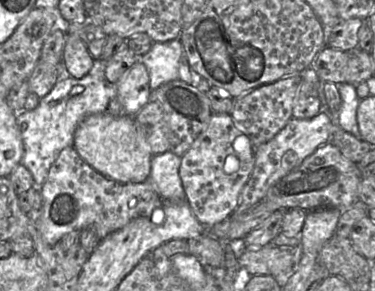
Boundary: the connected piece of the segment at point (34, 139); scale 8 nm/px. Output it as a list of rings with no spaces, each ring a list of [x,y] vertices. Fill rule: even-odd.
[[[90,74],[82,79],[63,75],[53,89],[40,99],[34,110],[17,113],[17,124],[24,145],[21,164],[32,174],[35,186],[40,188],[44,185],[59,153],[64,148],[73,146],[74,133],[78,125],[88,116],[107,111],[110,85],[115,84],[108,84],[105,78]]]

